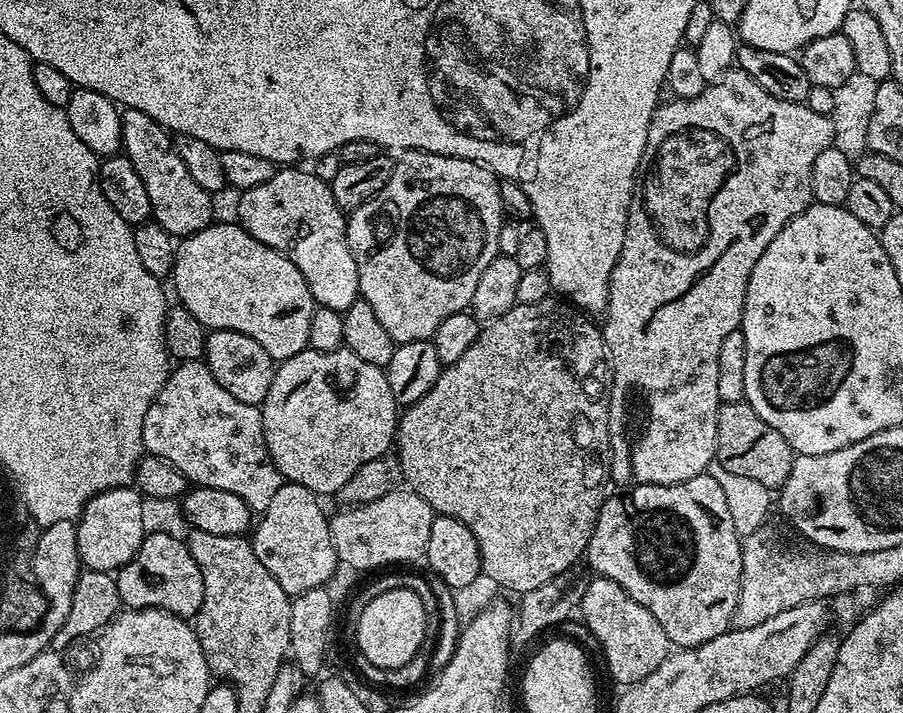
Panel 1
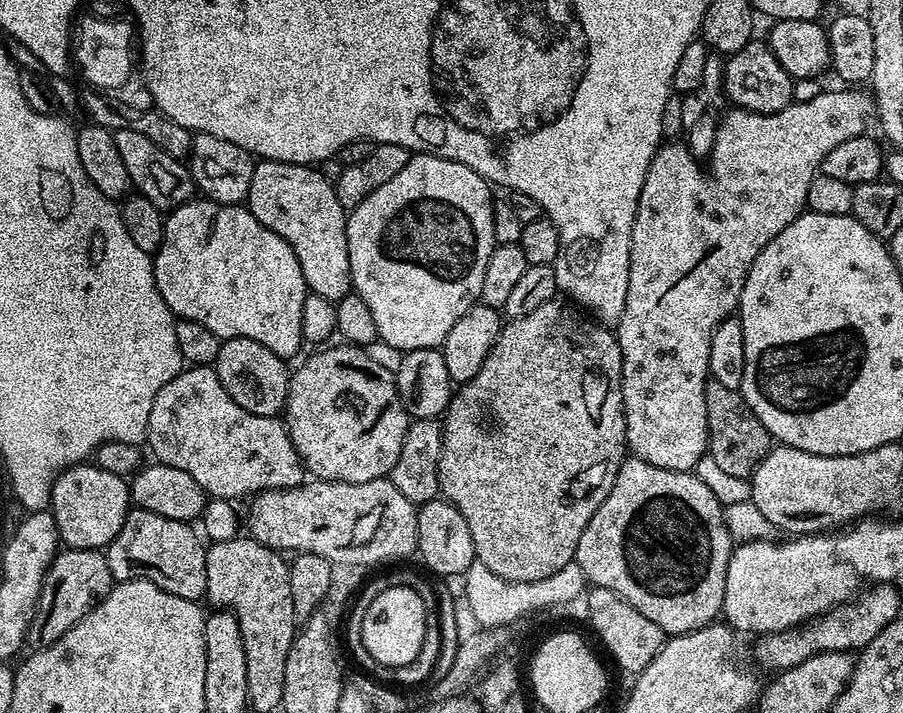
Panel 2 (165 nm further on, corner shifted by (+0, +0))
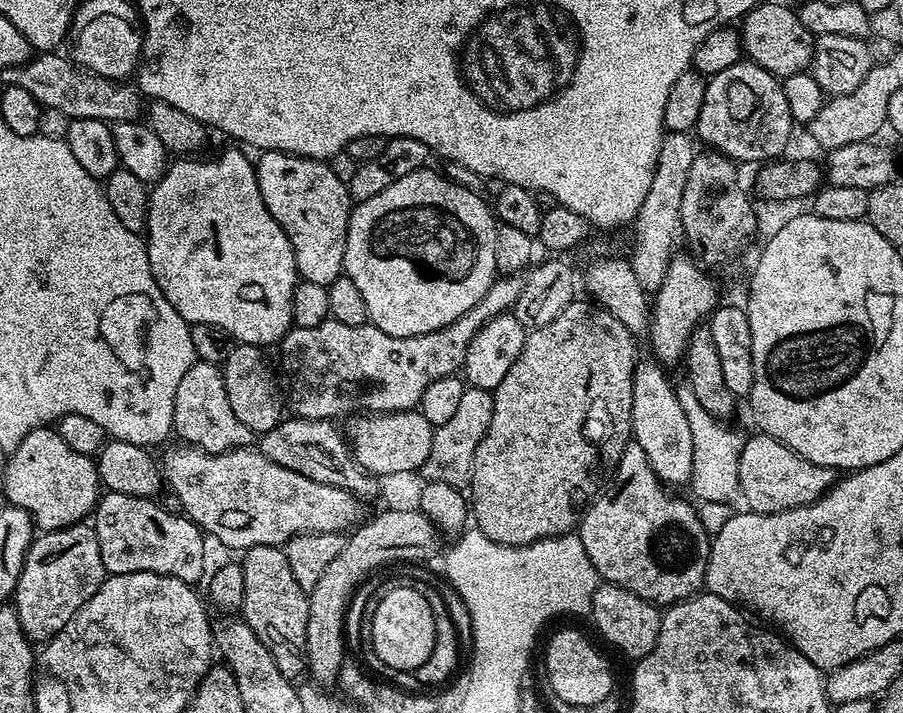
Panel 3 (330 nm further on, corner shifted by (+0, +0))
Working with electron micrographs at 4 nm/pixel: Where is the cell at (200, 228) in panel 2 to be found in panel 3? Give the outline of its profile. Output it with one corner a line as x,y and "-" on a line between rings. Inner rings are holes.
239,147
228,148
221,156
216,156
213,160
196,160
200,158
176,158
168,165
161,180
157,180
151,185
148,194
148,226
146,229
146,243
148,245
148,257
150,258
150,270
170,306
182,314
182,318
189,324
209,324
218,326
226,335
232,337
233,341
242,344
255,344
259,346
279,345
289,328
293,327
292,322
292,295
294,286
298,282
296,263
294,262
294,250
290,246
290,238
274,222
270,210
266,210
266,202
262,200
262,194
258,190
258,178
256,177
256,165
253,157
248,157
247,151

